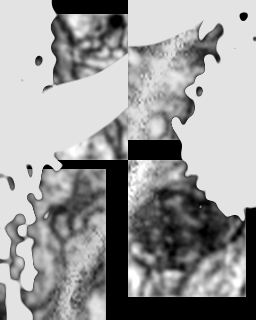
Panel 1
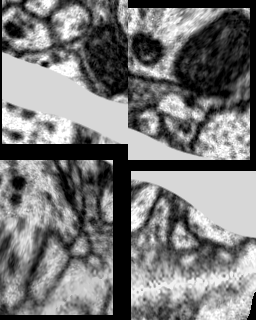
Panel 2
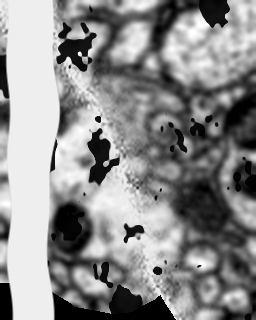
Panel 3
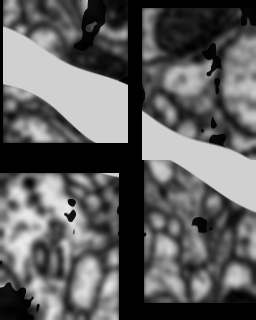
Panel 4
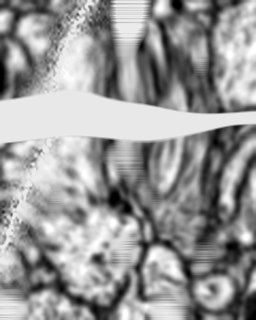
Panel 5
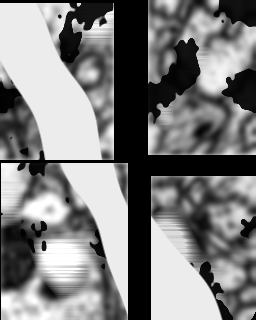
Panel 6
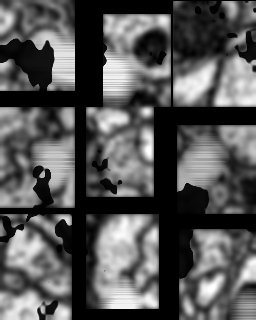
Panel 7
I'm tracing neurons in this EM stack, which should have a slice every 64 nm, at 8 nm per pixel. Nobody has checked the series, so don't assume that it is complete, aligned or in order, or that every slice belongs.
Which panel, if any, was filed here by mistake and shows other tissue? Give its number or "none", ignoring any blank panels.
1

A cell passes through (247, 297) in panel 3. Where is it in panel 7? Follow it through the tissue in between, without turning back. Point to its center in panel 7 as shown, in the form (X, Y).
(4, 21)

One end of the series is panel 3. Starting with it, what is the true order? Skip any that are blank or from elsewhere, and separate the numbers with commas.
3, 5, 2, 4, 6, 7

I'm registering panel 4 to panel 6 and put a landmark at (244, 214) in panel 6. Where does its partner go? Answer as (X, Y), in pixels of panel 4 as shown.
(11, 190)

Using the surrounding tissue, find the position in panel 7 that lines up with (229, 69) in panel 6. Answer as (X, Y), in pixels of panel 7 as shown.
(119, 228)

